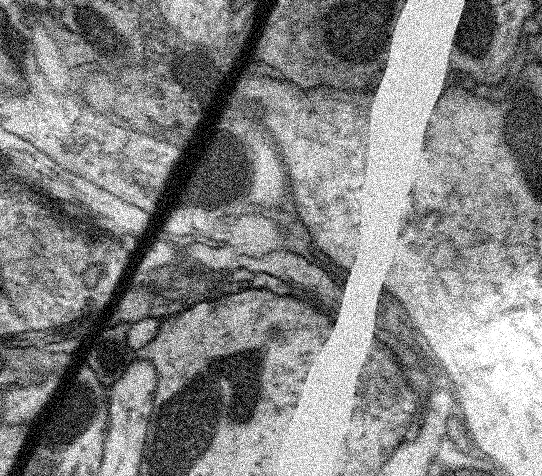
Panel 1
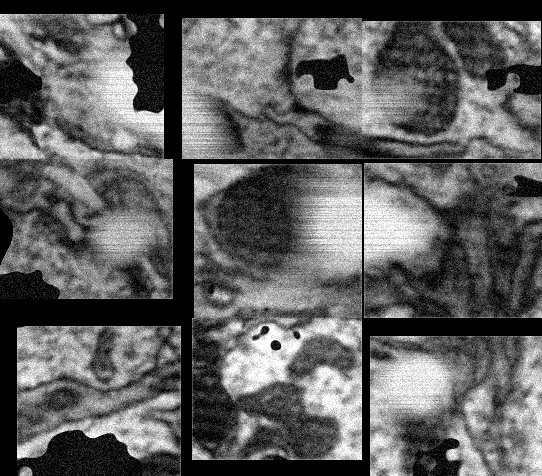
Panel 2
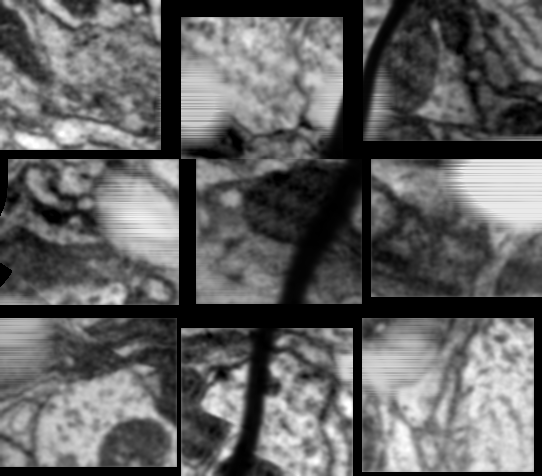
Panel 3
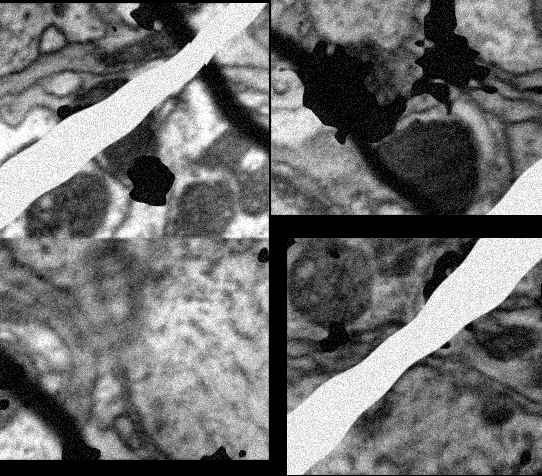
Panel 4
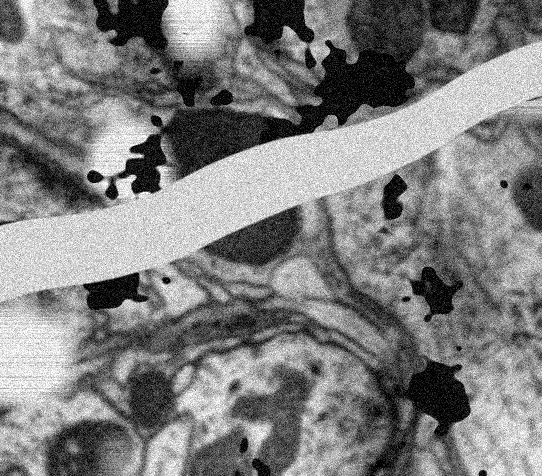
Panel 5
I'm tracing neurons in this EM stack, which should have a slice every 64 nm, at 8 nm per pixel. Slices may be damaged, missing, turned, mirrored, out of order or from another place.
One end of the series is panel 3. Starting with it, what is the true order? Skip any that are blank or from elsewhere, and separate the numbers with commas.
3, 2, 4, 5, 1

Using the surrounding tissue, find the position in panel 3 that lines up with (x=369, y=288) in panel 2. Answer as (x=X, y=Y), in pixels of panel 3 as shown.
(x=328, y=275)

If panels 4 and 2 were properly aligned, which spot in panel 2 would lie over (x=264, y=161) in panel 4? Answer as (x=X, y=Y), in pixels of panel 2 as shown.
(x=326, y=407)

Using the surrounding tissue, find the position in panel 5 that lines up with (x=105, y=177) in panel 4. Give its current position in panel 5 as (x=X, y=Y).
(x=122, y=427)

